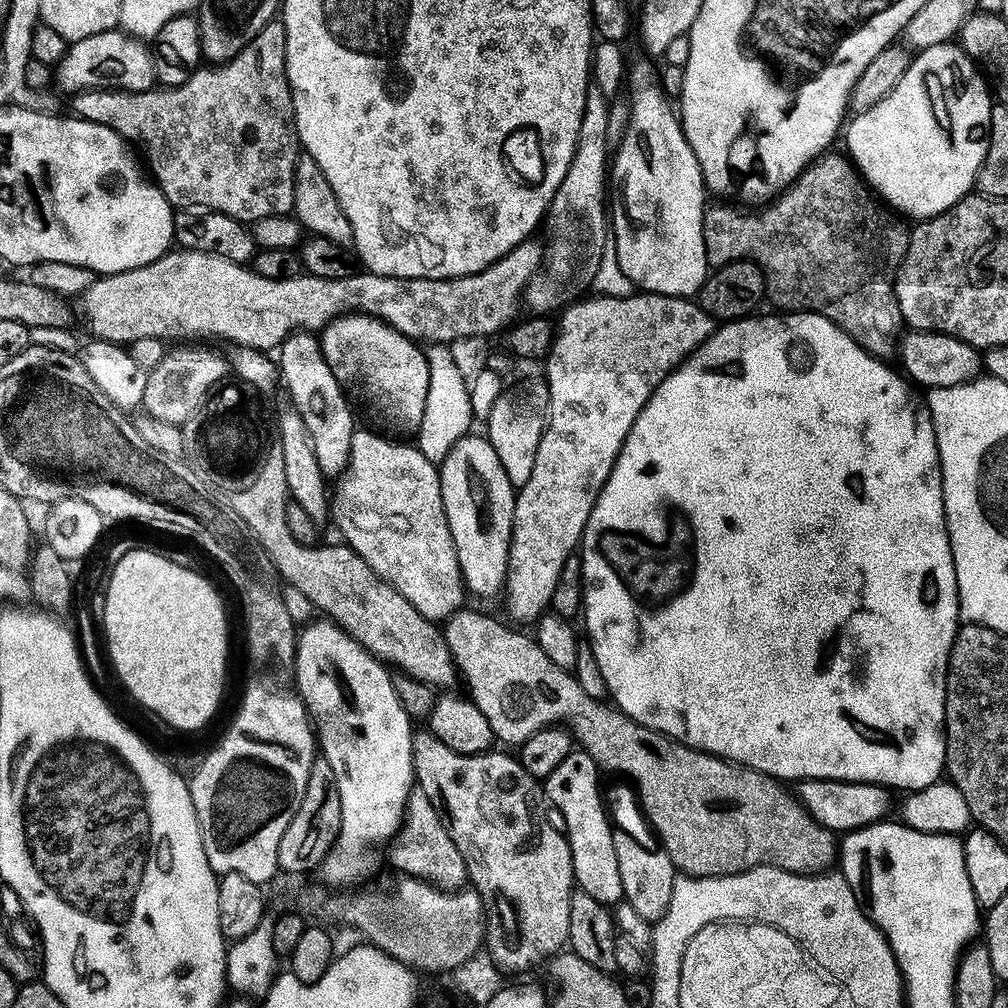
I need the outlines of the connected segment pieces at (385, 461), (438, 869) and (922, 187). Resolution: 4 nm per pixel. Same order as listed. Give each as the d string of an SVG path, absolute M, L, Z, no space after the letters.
M356 430L352 433L350 466L344 469L342 475L339 477L338 483L340 485L336 488L336 494L334 490L334 495L330 500L330 516L334 522L336 519L336 524L340 527L341 534L348 539L345 540L347 547L353 548L387 584L394 585L426 619L433 622L444 622L447 621L453 612L461 611L463 604L460 603L463 602L464 596L466 597L466 585L460 572L460 562L454 548L454 538L450 532L450 526L446 522L446 510L442 506L440 473L437 465L428 461L419 449L411 443L410 445L395 444L394 441L387 440L384 436L375 436L372 432L360 432L360 430Z
M418 786L413 787L412 793L408 795L404 822L391 841L391 848L392 864L397 868L397 873L424 880L446 892L457 892L469 883L468 867L458 846L454 846L454 838L448 832L445 817L434 806L434 802L426 798L426 790Z
M945 42L921 48L890 94L865 112L851 117L846 152L865 181L897 213L915 218L937 216L973 191L976 175L986 158L993 107L989 81L959 43Z

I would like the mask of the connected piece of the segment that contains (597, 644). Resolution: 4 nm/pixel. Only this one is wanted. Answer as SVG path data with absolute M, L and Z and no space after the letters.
M789 312L789 313L787 313L787 315L784 315L784 314L776 314L776 315L780 315L780 316L756 316L756 315L757 315L757 314L749 314L749 315L746 315L746 316L744 316L744 317L743 317L743 318L739 318L739 319L729 319L729 320L728 320L728 321L727 321L727 322L724 322L724 323L721 323L721 324L720 324L720 325L719 325L719 327L717 327L717 328L716 328L716 329L715 329L715 331L713 331L713 334L712 334L712 337L711 337L711 338L709 338L709 339L708 339L708 341L706 341L706 343L704 343L704 344L701 344L701 345L700 345L700 347L699 347L699 348L697 348L697 349L696 349L696 351L695 351L695 352L693 352L693 353L692 353L692 355L691 355L691 356L689 356L689 357L688 357L688 359L687 359L687 360L685 360L685 361L684 361L684 363L682 363L682 364L679 364L679 366L678 366L678 367L676 367L676 368L674 368L674 369L672 369L672 371L671 371L671 372L669 372L669 374L668 374L668 376L667 376L667 378L665 378L665 380L663 380L663 381L662 381L662 383L661 383L661 384L659 384L659 386L657 386L657 387L656 387L656 389L655 389L655 390L654 390L654 394L653 394L653 395L652 395L652 396L651 396L651 398L650 398L650 399L648 399L648 401L647 401L647 402L646 402L646 406L645 406L645 407L644 407L644 409L642 409L642 411L641 411L641 412L640 412L640 413L639 413L639 414L638 414L638 418L637 418L637 419L636 419L636 421L635 421L635 422L634 422L634 426L633 426L633 427L632 427L632 429L631 429L631 430L630 430L630 434L629 434L629 435L628 435L628 436L627 436L627 438L625 438L625 440L624 440L624 445L623 445L623 446L622 446L622 450L621 450L621 451L620 451L620 452L619 452L619 454L617 454L617 455L616 455L616 461L615 461L615 462L614 462L614 466L613 466L613 467L612 467L612 469L611 469L611 470L610 470L610 478L609 478L609 479L608 479L608 481L607 481L607 482L606 482L606 483L605 483L605 484L604 484L604 485L603 485L603 486L602 486L602 490L601 490L601 491L600 491L600 493L599 493L599 494L598 494L598 498L597 498L597 499L596 499L596 504L595 504L595 505L594 505L594 506L593 506L593 508L592 508L592 509L591 509L591 510L590 510L590 518L589 518L589 519L588 519L588 521L587 521L587 522L586 522L586 526L585 526L585 527L584 527L584 535L583 535L583 537L582 537L582 539L581 539L581 541L580 541L580 543L579 543L579 545L578 545L578 555L579 555L579 557L580 557L580 563L581 563L581 565L582 565L582 575L583 575L583 578L584 578L584 602L583 602L583 605L582 605L582 621L583 621L583 620L584 620L584 624L585 624L585 626L586 626L586 627L588 627L588 640L589 640L589 642L590 642L590 643L592 643L592 656L593 656L593 658L594 658L594 659L596 659L596 668L597 668L597 670L598 670L598 671L600 671L600 676L601 676L601 678L602 678L602 679L604 679L604 684L605 684L605 686L606 686L606 687L608 687L608 692L609 692L609 694L610 694L610 695L612 695L612 697L610 697L610 700L611 700L611 703L612 703L612 704L613 704L613 705L615 705L615 707L617 707L617 708L619 708L619 709L620 709L620 711L621 711L621 712L625 712L625 713L626 713L626 715L627 715L627 716L629 716L629 717L630 717L630 718L634 718L634 719L635 719L635 720L636 720L636 721L637 721L637 722L639 722L639 724L641 724L641 725L642 725L642 726L646 726L646 727L647 727L647 728L653 728L653 729L654 729L654 731L655 731L655 732L661 732L661 733L662 733L662 735L664 735L664 736L668 736L668 737L670 737L670 739L671 739L671 740L678 740L678 741L680 741L680 743L682 743L682 744L689 744L689 746L691 746L691 747L692 747L692 748L699 748L699 749L700 749L700 751L702 751L702 752L711 752L711 753L712 753L712 755L713 755L713 756L720 756L720 757L721 757L721 758L723 758L723 759L724 759L724 760L731 760L731 761L732 761L732 763L734 763L734 764L744 764L744 765L746 765L746 766L747 766L747 767L748 767L748 768L753 768L753 769L754 769L754 770L758 770L758 771L759 771L759 772L764 772L764 773L765 773L765 774L767 774L767 776L775 776L775 777L776 777L776 779L777 779L777 780L779 780L779 781L781 781L781 782L789 782L789 781L788 781L788 780L793 780L793 782L799 782L799 781L802 781L802 780L849 780L849 781L850 781L850 782L858 782L858 783L859 783L859 784L883 784L883 785L884 785L884 787L885 787L885 788L887 788L887 789L889 789L889 790L895 790L895 788L904 788L904 789L903 789L903 791L904 791L904 792L905 792L905 793L910 793L910 792L917 792L917 791L918 791L918 790L922 790L922 789L923 789L923 788L925 788L925 787L926 787L926 786L930 786L930 785L931 785L931 784L934 784L934 783L937 783L937 781L939 781L939 780L940 780L940 779L941 779L941 776L942 776L942 773L943 773L943 772L944 772L944 771L945 771L945 767L944 767L944 703L945 703L945 702L946 702L946 678L947 678L947 677L948 677L948 655L949 655L949 654L950 654L950 650L951 650L951 649L952 649L952 643L953 643L953 642L954 642L954 638L955 638L955 637L956 637L956 630L957 630L957 627L958 627L958 625L959 625L959 624L960 624L960 623L961 623L961 620L962 620L962 617L961 617L961 614L960 614L960 599L959 599L959 598L958 598L958 586L957 586L957 585L956 585L956 571L955 571L955 570L954 570L954 558L953 558L953 557L952 557L952 551L951 551L951 550L950 550L950 538L949 538L949 537L948 537L948 523L947 523L947 522L946 522L946 518L945 518L945 517L944 517L944 487L943 487L943 486L942 486L942 478L941 478L941 477L940 477L940 455L939 455L939 454L938 454L938 446L937 446L937 445L936 445L936 431L935 431L935 430L934 430L934 426L933 426L933 425L932 425L932 415L931 415L931 414L930 414L930 410L929 410L929 409L928 409L928 407L927 407L927 406L926 406L926 404L925 404L925 401L924 401L924 400L923 400L923 399L920 399L920 400L916 400L916 401L912 401L912 392L911 392L911 390L912 390L912 391L913 391L913 389L912 389L912 388L911 388L911 387L910 387L910 384L909 384L909 381L908 381L908 380L907 380L907 379L905 379L905 377L904 377L904 376L903 376L903 375L901 375L901 373L900 373L900 372L899 372L899 371L897 371L897 372L898 372L898 373L896 373L896 372L891 372L891 370L890 370L890 369L888 369L888 368L887 368L887 366L886 366L886 365L884 365L884 364L887 364L887 363L885 363L885 361L884 361L884 360L883 360L883 359L880 359L880 358L877 358L877 357L875 357L875 356L872 356L872 355L871 355L871 354L869 354L869 353L868 353L868 352L867 352L867 350L865 350L865 348L863 348L863 347L862 347L862 346L858 346L858 342L854 342L854 338L850 338L850 337L849 337L849 336L848 336L848 335L846 335L846 334L845 334L845 332L844 332L844 331L842 331L842 329L840 329L840 327L838 327L838 326L837 326L837 325L836 325L836 324L835 324L835 323L834 323L834 321L832 321L832 320L828 320L828 319L826 319L826 318L825 318L825 316L819 316L819 315L818 315L818 313L816 313L816 312Z

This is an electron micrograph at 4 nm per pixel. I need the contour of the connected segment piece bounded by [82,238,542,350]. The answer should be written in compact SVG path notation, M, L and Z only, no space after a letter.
M532 238L524 240L501 260L478 274L455 276L452 280L403 280L393 276L379 276L367 270L360 270L337 280L307 274L275 280L262 278L251 267L235 264L214 254L169 250L152 264L112 275L101 275L83 294L82 301L88 307L88 316L92 319L93 330L96 331L93 333L109 344L121 346L132 346L135 340L148 340L151 336L216 335L242 344L246 350L276 350L286 337L297 330L316 334L336 317L352 314L357 310L370 316L379 316L385 324L389 324L409 340L451 342L467 336L491 337L492 332L498 331L504 323L507 325L513 319L512 310L520 291L526 288L541 267L542 248L534 241Z

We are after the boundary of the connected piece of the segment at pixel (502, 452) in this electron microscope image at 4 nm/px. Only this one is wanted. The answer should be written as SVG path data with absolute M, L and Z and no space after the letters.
M543 379L524 380L517 388L509 387L497 398L486 419L486 438L494 446L498 462L502 462L502 470L506 470L506 478L510 478L512 487L517 490L523 486L526 478L530 478L530 470L534 470L534 454L538 450L538 442L544 436L549 408L547 383Z

